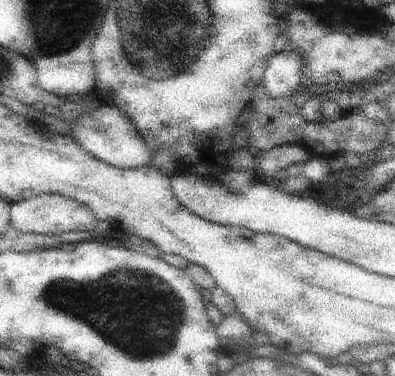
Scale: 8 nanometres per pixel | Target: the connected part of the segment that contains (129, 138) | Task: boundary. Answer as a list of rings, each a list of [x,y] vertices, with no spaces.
[[[102,103],[95,110],[80,116],[71,125],[71,128],[71,136],[74,136],[82,146],[85,146],[90,154],[94,154],[102,162],[112,164],[116,168],[136,169],[144,167],[150,165],[154,157],[148,142],[144,142],[144,138],[140,136],[140,132],[132,124],[132,120],[124,112],[120,112],[116,106]]]

